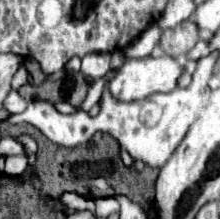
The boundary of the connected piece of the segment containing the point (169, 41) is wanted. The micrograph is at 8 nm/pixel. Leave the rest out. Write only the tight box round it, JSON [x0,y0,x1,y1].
[159,20,199,56]

